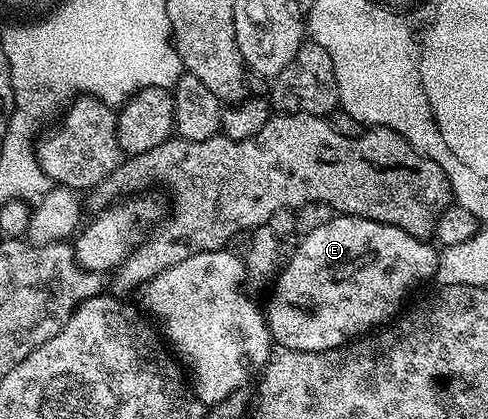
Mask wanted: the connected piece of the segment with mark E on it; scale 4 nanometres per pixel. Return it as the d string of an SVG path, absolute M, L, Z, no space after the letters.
M341 214L320 229L303 235L296 254L292 254L292 262L277 273L272 285L274 297L264 308L273 343L288 352L332 350L395 319L407 303L406 295L437 273L439 253L431 244L396 226Z

